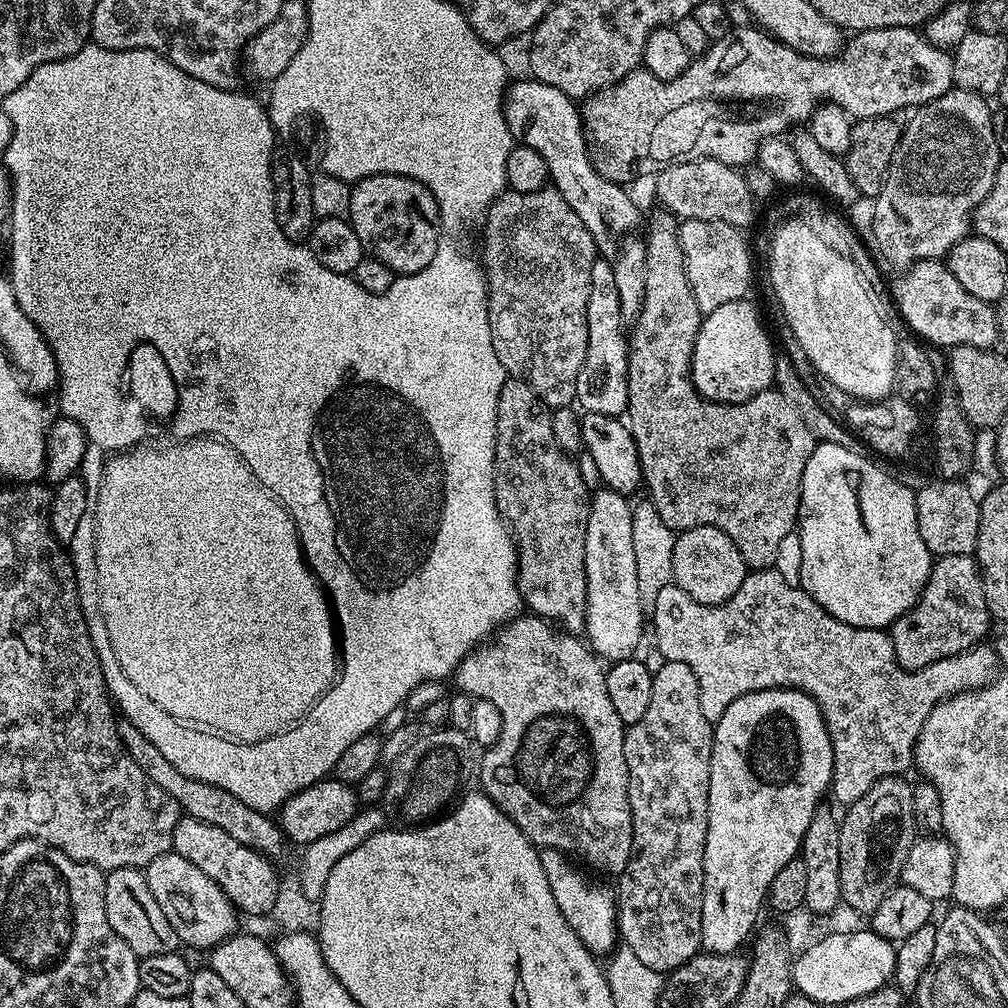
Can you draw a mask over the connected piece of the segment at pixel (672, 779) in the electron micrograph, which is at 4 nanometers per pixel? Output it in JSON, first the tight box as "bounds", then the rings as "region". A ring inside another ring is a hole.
{"bounds":[614,660,714,974],"region":[[[664,660],[664,661],[663,661],[663,663],[661,663],[661,665],[662,665],[662,666],[661,666],[661,668],[660,668],[660,669],[659,669],[659,668],[658,668],[658,667],[657,667],[657,668],[656,668],[656,669],[655,669],[655,671],[653,671],[653,674],[652,674],[652,681],[653,681],[653,682],[654,682],[654,691],[652,691],[652,695],[651,695],[651,697],[650,697],[650,710],[646,710],[646,714],[642,714],[642,718],[638,718],[638,722],[634,722],[634,723],[633,723],[633,724],[629,724],[629,725],[627,725],[627,728],[626,728],[626,731],[625,731],[625,733],[624,733],[624,753],[625,753],[625,754],[626,754],[626,770],[627,770],[627,771],[628,771],[628,797],[629,797],[629,798],[630,798],[630,810],[631,810],[631,811],[632,811],[632,853],[631,853],[631,854],[630,854],[630,858],[629,858],[629,859],[628,859],[628,861],[627,861],[627,862],[626,862],[626,866],[625,866],[625,867],[624,867],[624,871],[623,871],[623,872],[621,872],[621,873],[619,873],[619,876],[618,876],[618,880],[620,880],[620,885],[618,885],[618,886],[617,886],[617,885],[615,885],[615,888],[614,888],[614,895],[615,895],[615,897],[616,897],[616,926],[617,926],[617,929],[618,929],[618,936],[619,936],[619,939],[620,939],[620,940],[621,940],[621,941],[622,941],[622,943],[623,943],[623,944],[625,944],[625,945],[626,945],[626,946],[630,946],[630,950],[634,950],[634,954],[635,954],[635,956],[636,956],[636,957],[638,957],[638,959],[640,959],[640,961],[641,961],[641,962],[642,962],[642,966],[650,966],[650,970],[654,970],[654,971],[655,971],[655,972],[659,972],[659,973],[661,973],[661,974],[667,974],[667,973],[669,973],[669,972],[672,972],[672,971],[674,971],[674,969],[675,969],[675,968],[680,968],[680,967],[682,967],[682,965],[684,965],[684,964],[685,964],[685,962],[686,962],[686,961],[688,961],[688,960],[689,960],[689,959],[690,959],[690,958],[694,958],[694,957],[695,957],[695,956],[697,956],[697,955],[698,955],[698,953],[699,953],[699,952],[700,952],[700,951],[701,951],[701,948],[702,948],[702,945],[701,945],[701,942],[700,942],[700,939],[701,939],[701,938],[702,938],[702,898],[703,898],[703,897],[704,897],[704,851],[705,851],[705,850],[706,850],[706,834],[707,834],[707,833],[708,833],[708,799],[709,799],[709,798],[710,798],[710,754],[711,754],[711,753],[712,753],[712,733],[713,733],[713,731],[714,731],[714,724],[713,724],[713,721],[711,721],[711,720],[708,720],[708,719],[707,719],[707,718],[706,718],[706,714],[702,714],[702,702],[698,702],[698,678],[694,678],[694,670],[690,670],[690,666],[685,666],[685,664],[684,664],[684,663],[683,663],[683,662],[674,662],[674,661],[673,661],[673,660]]]}

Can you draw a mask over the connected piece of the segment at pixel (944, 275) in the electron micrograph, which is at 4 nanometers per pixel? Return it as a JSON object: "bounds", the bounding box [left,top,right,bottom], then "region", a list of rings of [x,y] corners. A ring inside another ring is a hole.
{"bounds":[892,260,1000,350],"region":[[[918,260],[905,272],[908,273],[893,286],[892,292],[896,295],[896,308],[901,318],[917,332],[915,335],[921,341],[929,345],[941,344],[944,350],[964,344],[989,350],[997,347],[1000,324],[996,320],[996,308],[982,298],[974,298],[970,290],[965,290],[958,278],[950,274],[947,263],[940,260]]]}

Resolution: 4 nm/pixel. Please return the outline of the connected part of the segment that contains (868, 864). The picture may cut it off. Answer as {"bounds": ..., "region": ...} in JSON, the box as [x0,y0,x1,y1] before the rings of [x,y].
{"bounds":[840,776,918,914],"region":[[[887,776],[858,802],[847,805],[845,816],[840,820],[840,877],[842,900],[856,912],[871,914],[900,884],[900,871],[918,838],[912,784],[898,776]]]}

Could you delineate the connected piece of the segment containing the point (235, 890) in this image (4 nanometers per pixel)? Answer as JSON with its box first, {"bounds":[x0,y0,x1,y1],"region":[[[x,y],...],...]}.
{"bounds":[172,815,282,916],"region":[[[185,815],[176,824],[174,838],[172,839],[172,851],[178,853],[186,862],[198,866],[210,882],[214,882],[226,894],[232,907],[241,913],[265,916],[271,911],[275,900],[279,896],[282,881],[276,877],[272,869],[273,861],[254,849],[247,848],[218,826],[208,825],[193,817]]]}

